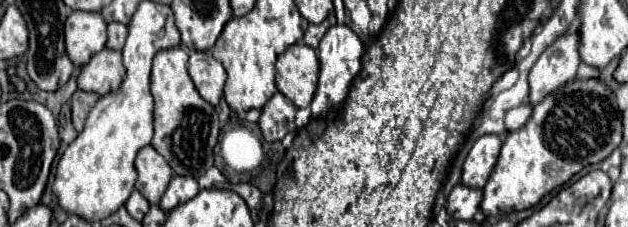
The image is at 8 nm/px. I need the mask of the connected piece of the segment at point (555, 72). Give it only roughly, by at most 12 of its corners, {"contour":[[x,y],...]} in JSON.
{"contour":[[579,34],[557,38],[529,72],[529,106],[571,82]]}

